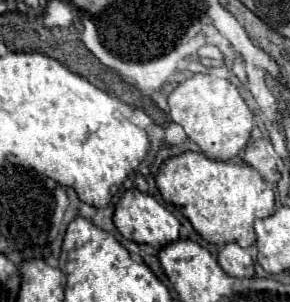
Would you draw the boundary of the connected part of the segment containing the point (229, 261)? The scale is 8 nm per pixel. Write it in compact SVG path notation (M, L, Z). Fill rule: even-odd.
M228 243L218 253L220 267L232 277L252 277L254 275L254 261L248 249L240 247L238 243Z

